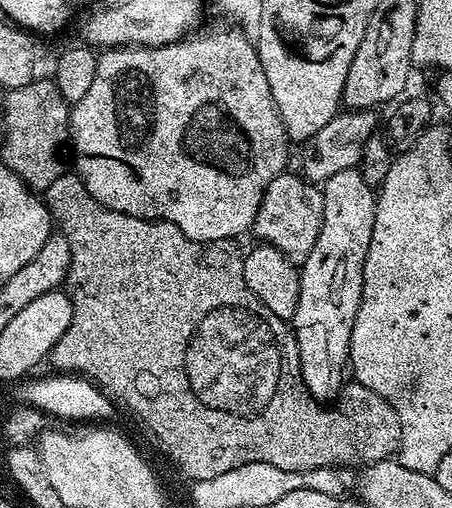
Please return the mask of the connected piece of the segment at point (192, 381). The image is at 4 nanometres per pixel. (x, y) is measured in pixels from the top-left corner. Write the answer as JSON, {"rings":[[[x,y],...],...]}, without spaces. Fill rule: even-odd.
{"rings":[[[66,170],[44,194],[46,209],[50,212],[51,221],[64,238],[68,238],[68,250],[72,250],[70,269],[66,275],[65,291],[72,302],[72,322],[68,330],[56,342],[48,357],[59,373],[77,374],[93,381],[107,396],[121,403],[136,419],[158,439],[162,452],[193,482],[204,478],[216,478],[228,470],[236,470],[236,466],[244,466],[248,462],[268,462],[280,470],[303,472],[317,468],[355,468],[361,470],[367,464],[375,464],[381,460],[389,460],[401,449],[402,423],[392,410],[392,406],[376,390],[368,390],[368,386],[350,382],[343,387],[333,406],[311,396],[300,370],[300,354],[298,343],[294,337],[294,329],[285,320],[278,320],[252,290],[248,290],[248,282],[244,282],[243,253],[238,252],[234,240],[213,240],[200,242],[188,238],[184,230],[180,230],[172,222],[163,220],[145,220],[132,214],[120,214],[116,210],[108,210],[84,186],[84,182],[73,171]]]}

